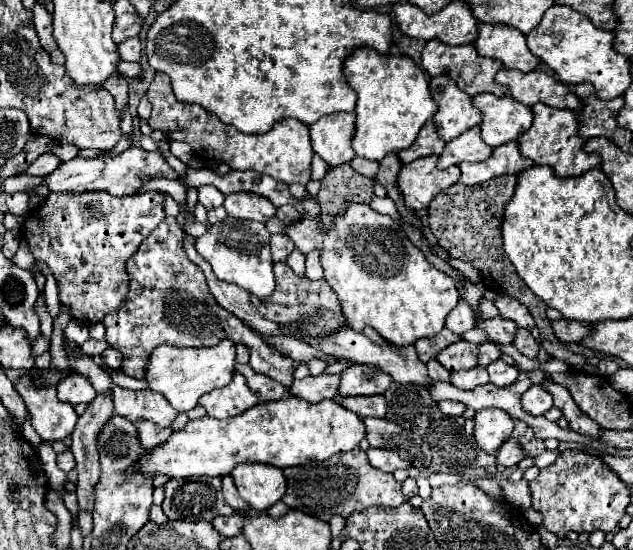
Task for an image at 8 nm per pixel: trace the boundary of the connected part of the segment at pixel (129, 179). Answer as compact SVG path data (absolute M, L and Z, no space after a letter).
M130 146L126 152L114 156L114 158L72 158L68 162L62 162L52 174L44 176L42 184L50 190L50 192L58 192L58 194L80 194L80 192L94 192L94 190L104 190L112 196L124 196L124 194L134 194L136 188L140 188L144 182L148 182L148 178L168 178L168 180L176 180L176 172L172 170L172 166L164 160L162 154L158 152L146 152L140 146Z

